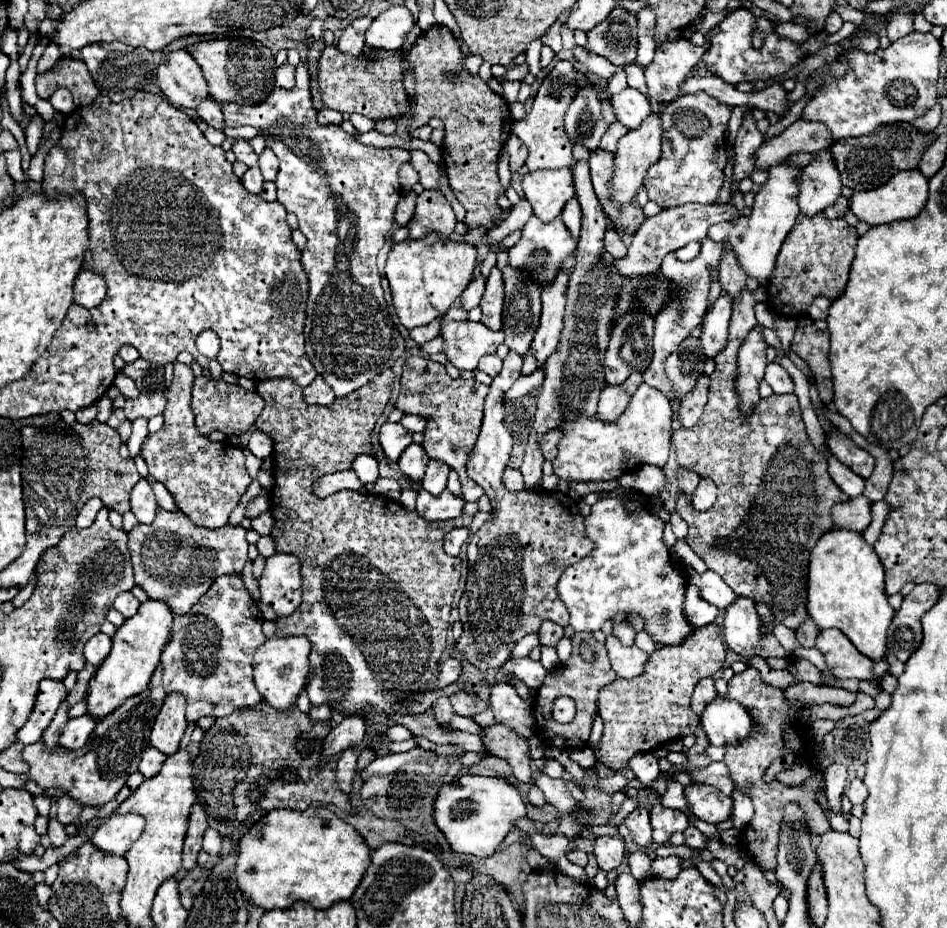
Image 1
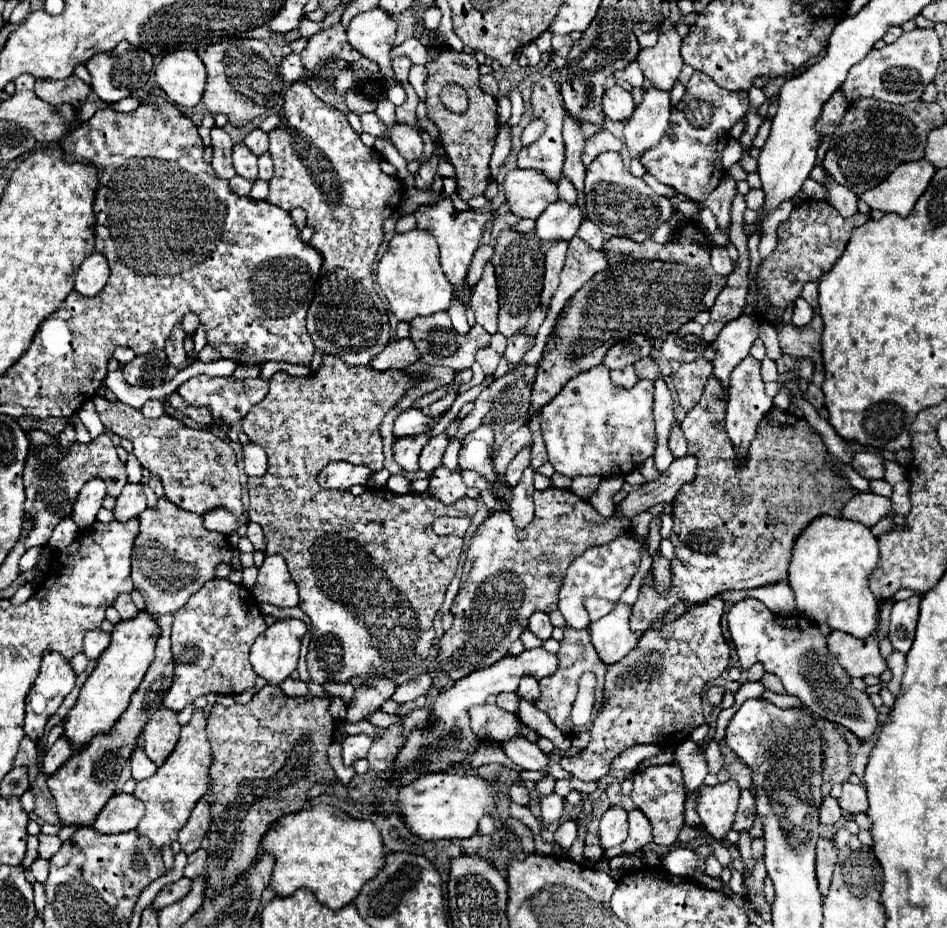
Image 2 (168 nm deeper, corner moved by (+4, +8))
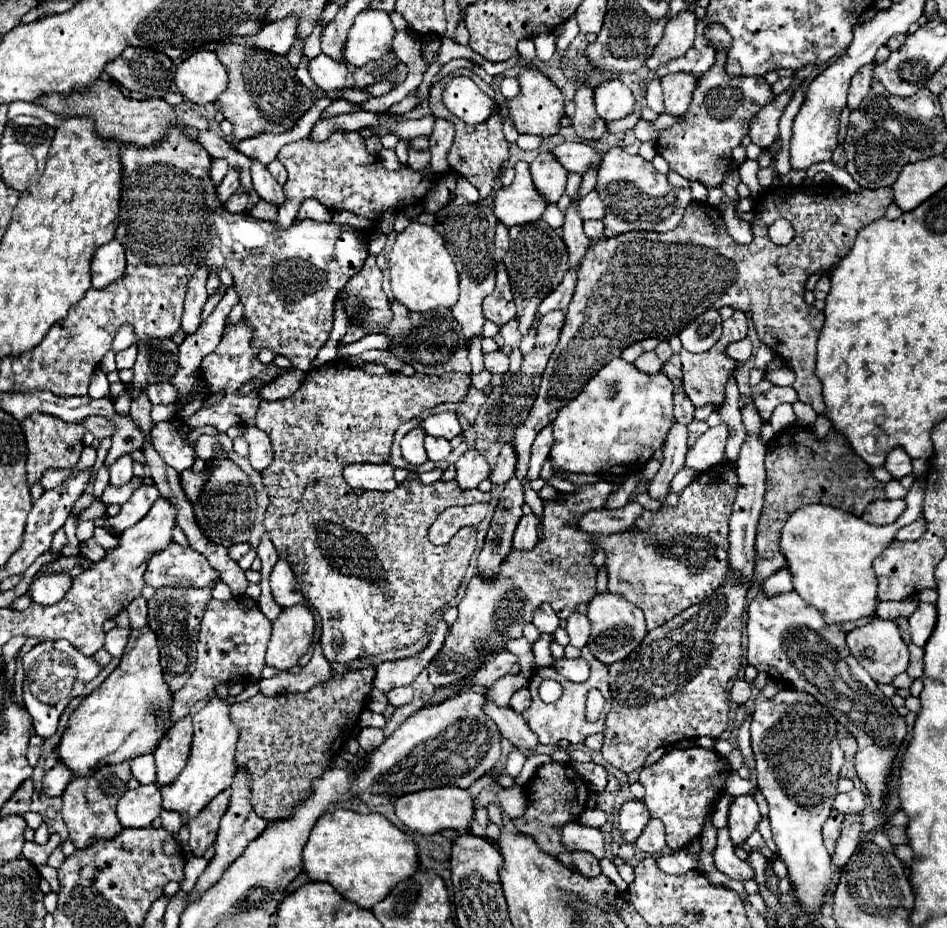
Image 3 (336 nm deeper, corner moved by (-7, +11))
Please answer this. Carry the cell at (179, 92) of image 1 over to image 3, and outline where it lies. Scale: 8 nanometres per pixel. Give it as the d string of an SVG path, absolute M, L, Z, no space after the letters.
M197 51L177 65L175 85L191 103L207 105L227 89L227 73L213 51Z

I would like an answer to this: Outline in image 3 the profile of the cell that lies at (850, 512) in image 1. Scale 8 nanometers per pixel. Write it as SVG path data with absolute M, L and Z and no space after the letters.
M889 499L871 501L863 513L863 519L873 525L889 525L889 523L897 521L897 517L903 513L903 509L905 509L903 499L899 499L899 501L889 501Z

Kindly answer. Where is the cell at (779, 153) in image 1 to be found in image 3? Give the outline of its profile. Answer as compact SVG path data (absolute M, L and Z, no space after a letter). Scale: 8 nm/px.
M865 65L863 69L859 69L859 73L851 79L851 85L849 85L849 95L847 95L847 107L853 111L863 99L865 95L869 93L871 89L871 69L873 65Z

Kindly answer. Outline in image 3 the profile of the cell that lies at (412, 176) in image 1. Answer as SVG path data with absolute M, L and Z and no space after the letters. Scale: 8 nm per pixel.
M381 149L379 157L381 157L381 163L383 163L389 171L397 171L397 169L401 167L401 163L399 163L399 159L397 159L397 155L395 155L393 149Z

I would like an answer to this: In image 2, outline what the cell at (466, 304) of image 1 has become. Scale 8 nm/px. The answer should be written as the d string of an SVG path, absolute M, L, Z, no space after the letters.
M482 244L482 246L476 248L474 258L472 258L472 264L470 264L470 272L468 272L468 284L470 284L470 286L474 286L474 284L480 280L482 270L484 270L484 266L492 260L492 256L494 256L494 248L492 248L492 246Z

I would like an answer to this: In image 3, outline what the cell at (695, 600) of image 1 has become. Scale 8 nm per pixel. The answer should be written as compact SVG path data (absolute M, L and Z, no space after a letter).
M781 569L779 573L771 575L771 579L767 579L763 583L763 593L769 597L777 597L779 593L789 593L793 591L793 579L791 579L791 573L787 573L787 569Z

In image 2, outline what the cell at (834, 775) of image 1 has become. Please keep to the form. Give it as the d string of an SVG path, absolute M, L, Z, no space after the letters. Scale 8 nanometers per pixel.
M832 796L824 798L822 808L820 808L820 824L830 826L830 824L836 824L840 818L842 818L842 810L840 810L838 802Z

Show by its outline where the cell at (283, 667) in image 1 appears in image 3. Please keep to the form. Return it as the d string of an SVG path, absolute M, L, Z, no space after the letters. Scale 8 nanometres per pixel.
M305 605L287 607L273 621L267 647L267 665L289 671L307 653L315 631L315 619Z

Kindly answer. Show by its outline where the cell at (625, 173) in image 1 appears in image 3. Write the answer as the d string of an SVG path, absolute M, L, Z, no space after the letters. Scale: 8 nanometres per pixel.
M671 73L661 79L665 113L685 113L695 89L695 77L689 73Z

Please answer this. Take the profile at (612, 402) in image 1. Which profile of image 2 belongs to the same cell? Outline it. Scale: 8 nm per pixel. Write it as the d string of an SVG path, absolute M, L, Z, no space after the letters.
M628 366L628 368L622 368L622 370L612 370L610 376L612 376L612 382L616 386L622 386L622 388L632 388L638 382L634 366Z

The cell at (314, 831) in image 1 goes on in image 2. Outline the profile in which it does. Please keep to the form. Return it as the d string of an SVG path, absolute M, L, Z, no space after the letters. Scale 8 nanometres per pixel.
M328 804L310 806L306 810L278 818L268 828L262 852L276 858L270 888L278 896L294 894L298 888L308 888L328 908L352 904L364 886L380 868L384 868L384 844L380 830L370 820L350 818L344 810Z

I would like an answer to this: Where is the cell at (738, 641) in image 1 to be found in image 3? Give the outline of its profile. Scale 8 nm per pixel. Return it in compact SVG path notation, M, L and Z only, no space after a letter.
M759 591L759 595L749 603L747 615L749 615L749 619L747 619L747 661L749 661L749 665L753 665L757 671L769 673L769 677L773 677L777 681L789 681L799 691L811 693L821 705L825 705L831 711L831 715L841 725L845 725L855 735L857 745L859 745L857 755L855 755L857 775L869 789L871 807L881 809L885 805L883 791L885 791L887 773L889 773L891 761L893 761L901 741L907 735L907 725L905 725L905 719L891 705L891 701L885 699L885 695L877 689L877 683L861 669L861 665L855 661L855 657L851 657L851 653L845 645L845 633L843 633L841 625L825 623L823 615L815 607L807 605L795 591L777 595L773 599L767 599L763 595L763 591Z

